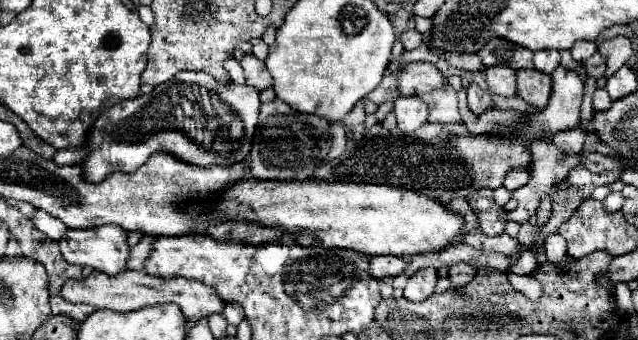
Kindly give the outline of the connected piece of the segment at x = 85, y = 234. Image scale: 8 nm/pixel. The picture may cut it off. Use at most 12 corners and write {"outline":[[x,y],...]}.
{"outline":[[115,225],[69,229],[59,241],[73,265],[117,275],[131,247]]}

